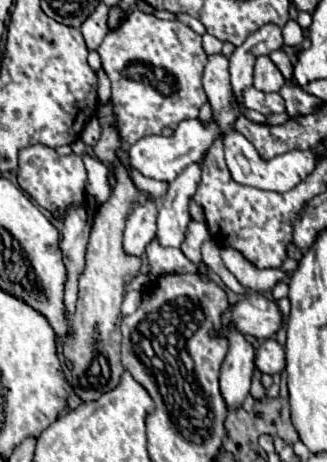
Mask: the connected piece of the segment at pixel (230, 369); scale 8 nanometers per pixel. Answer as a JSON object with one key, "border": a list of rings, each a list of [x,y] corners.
{"border":[[[234,326],[228,332],[228,340],[230,340],[230,348],[220,372],[220,392],[226,406],[230,410],[236,410],[244,404],[244,398],[250,392],[254,348]]]}

